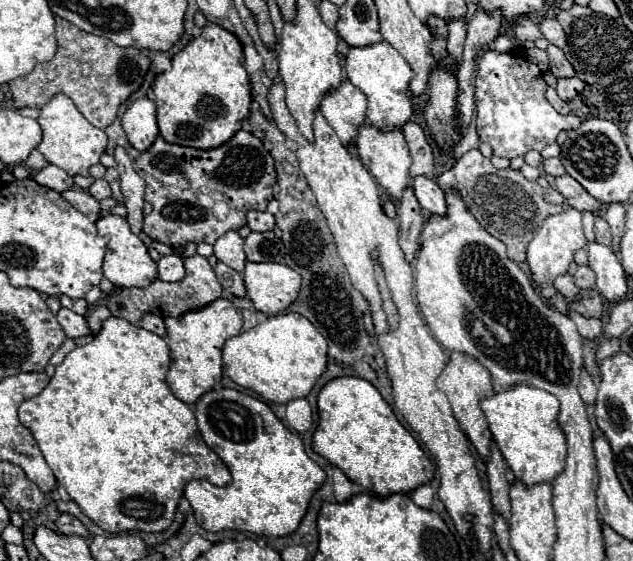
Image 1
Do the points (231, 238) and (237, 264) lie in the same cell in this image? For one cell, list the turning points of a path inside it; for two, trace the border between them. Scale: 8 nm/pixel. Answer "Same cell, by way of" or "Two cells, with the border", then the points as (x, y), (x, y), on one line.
Same cell, by way of (236, 251)

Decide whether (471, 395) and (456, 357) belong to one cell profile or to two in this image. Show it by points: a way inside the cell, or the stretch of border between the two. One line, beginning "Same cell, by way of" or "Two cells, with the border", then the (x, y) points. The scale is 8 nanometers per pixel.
Same cell, by way of (458, 382)

